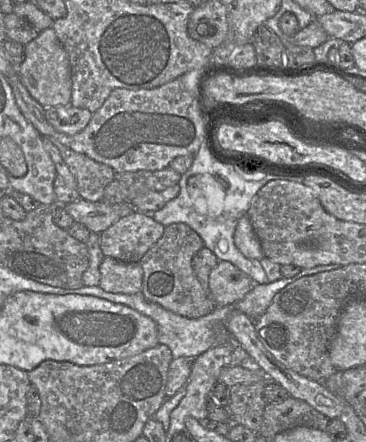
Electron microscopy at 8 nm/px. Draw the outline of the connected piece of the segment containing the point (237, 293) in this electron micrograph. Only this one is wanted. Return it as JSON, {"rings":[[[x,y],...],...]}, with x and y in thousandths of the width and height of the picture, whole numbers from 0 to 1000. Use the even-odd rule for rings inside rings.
{"rings":[[[598,590],[571,620],[571,663],[590,692],[661,679],[694,645],[680,622],[626,590]]]}

